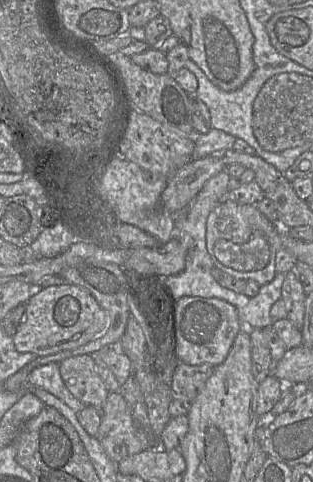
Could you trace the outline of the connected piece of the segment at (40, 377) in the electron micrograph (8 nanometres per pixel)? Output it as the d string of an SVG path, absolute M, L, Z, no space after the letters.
M51 362L35 367L28 376L25 391L30 391L32 387L40 387L46 390L63 401L76 413L85 407L64 384L60 375L59 363Z

